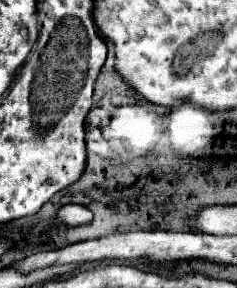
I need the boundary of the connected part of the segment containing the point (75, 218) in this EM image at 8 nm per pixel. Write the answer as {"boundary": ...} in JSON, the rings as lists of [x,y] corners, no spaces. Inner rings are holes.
{"boundary":[[[66,205],[60,209],[58,213],[58,223],[68,225],[68,227],[76,227],[76,225],[86,225],[92,221],[92,213],[90,209],[82,207],[82,205]]]}

